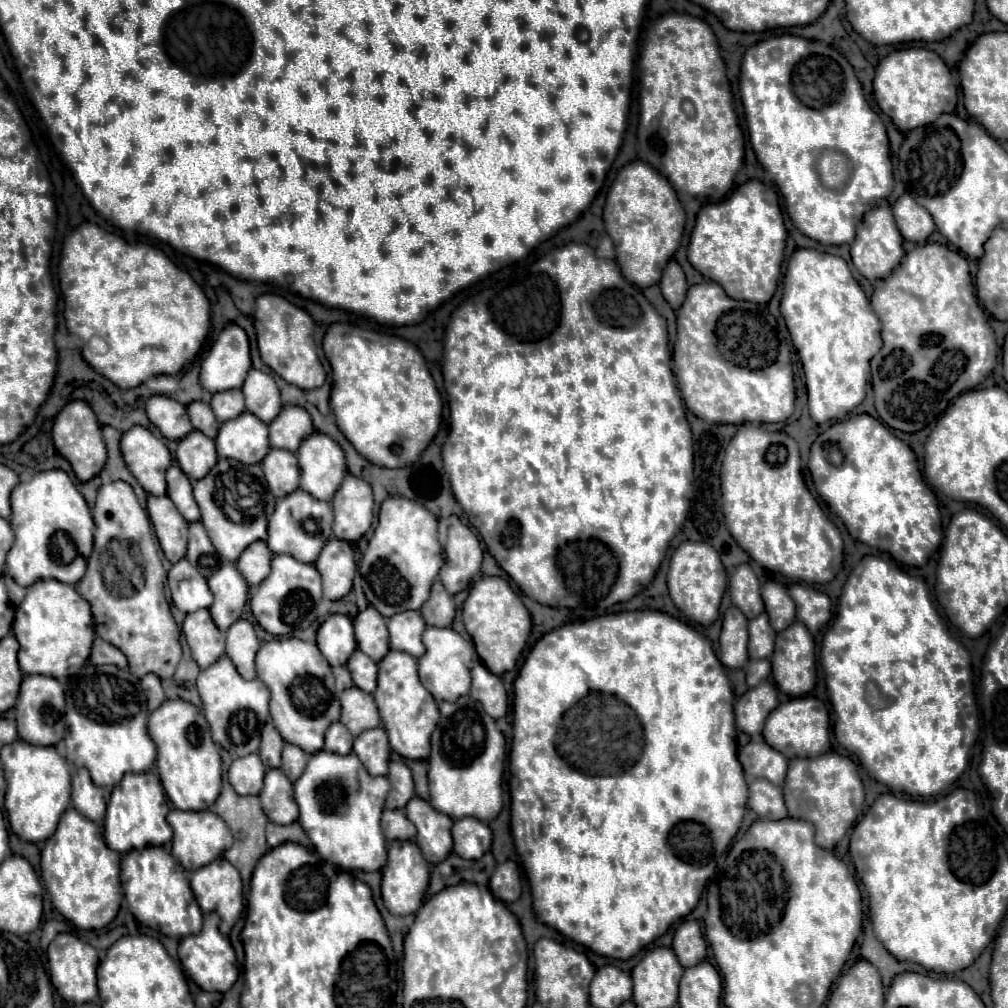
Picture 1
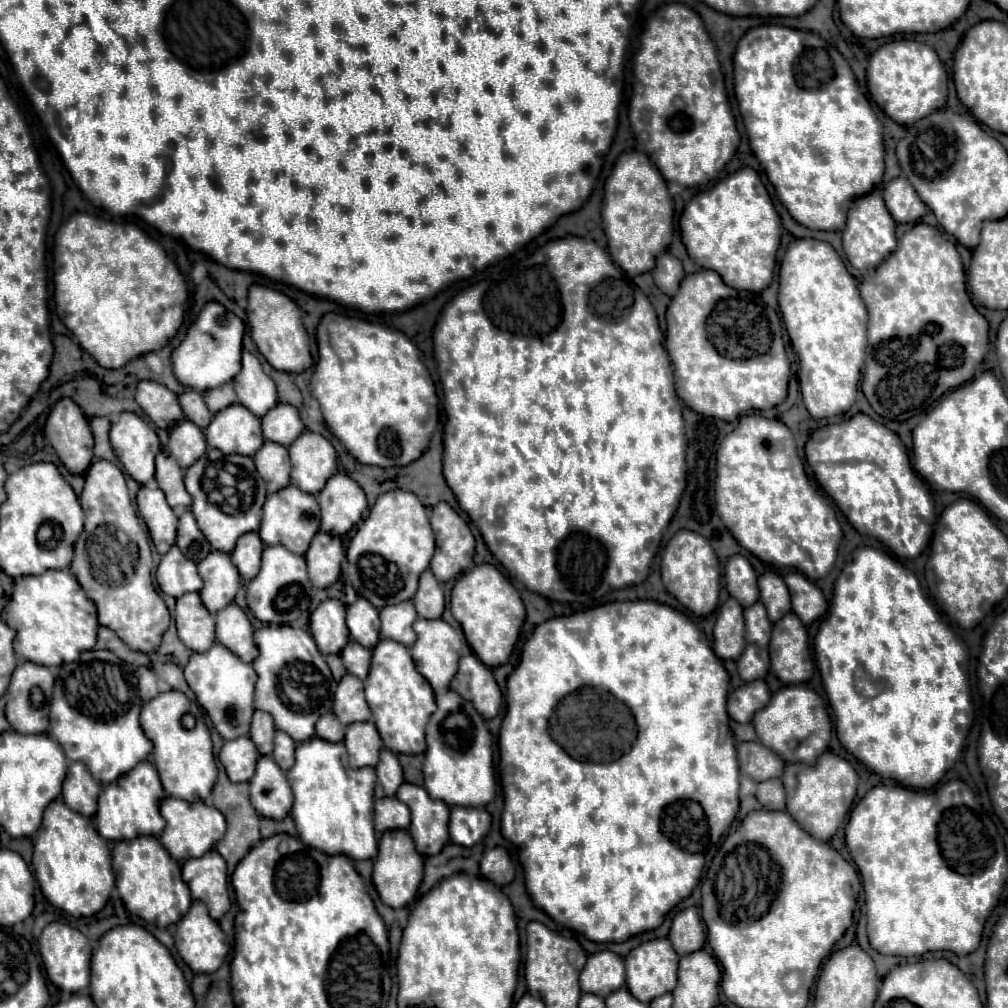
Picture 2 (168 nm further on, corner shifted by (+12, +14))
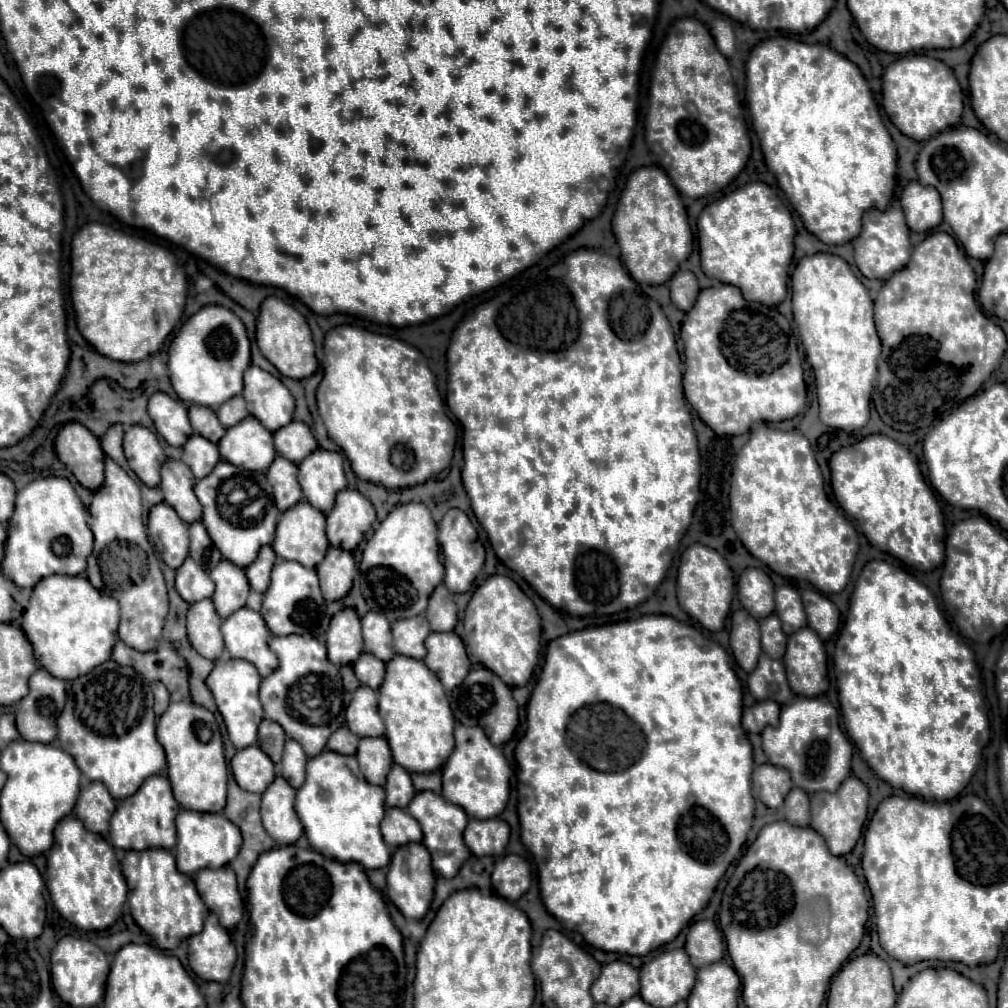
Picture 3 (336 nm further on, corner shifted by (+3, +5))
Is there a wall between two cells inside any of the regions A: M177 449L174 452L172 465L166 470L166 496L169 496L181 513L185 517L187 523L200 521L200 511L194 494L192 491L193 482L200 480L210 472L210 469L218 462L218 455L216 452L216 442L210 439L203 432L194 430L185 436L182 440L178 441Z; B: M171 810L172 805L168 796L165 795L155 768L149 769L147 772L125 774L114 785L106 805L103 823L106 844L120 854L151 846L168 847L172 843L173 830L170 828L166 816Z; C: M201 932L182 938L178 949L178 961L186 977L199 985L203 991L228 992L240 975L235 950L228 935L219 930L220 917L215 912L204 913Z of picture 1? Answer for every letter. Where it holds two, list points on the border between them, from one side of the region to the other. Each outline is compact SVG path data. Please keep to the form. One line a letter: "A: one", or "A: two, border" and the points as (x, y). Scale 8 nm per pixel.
A: two, border (174, 460), (182, 471), (192, 482)
B: one
C: one

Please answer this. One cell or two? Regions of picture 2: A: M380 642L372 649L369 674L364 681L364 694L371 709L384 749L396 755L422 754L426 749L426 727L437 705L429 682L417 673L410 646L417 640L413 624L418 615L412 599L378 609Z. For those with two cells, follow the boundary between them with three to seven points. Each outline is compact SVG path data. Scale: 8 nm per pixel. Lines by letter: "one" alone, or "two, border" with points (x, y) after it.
A: two, border (380, 639), (394, 639), (409, 647)

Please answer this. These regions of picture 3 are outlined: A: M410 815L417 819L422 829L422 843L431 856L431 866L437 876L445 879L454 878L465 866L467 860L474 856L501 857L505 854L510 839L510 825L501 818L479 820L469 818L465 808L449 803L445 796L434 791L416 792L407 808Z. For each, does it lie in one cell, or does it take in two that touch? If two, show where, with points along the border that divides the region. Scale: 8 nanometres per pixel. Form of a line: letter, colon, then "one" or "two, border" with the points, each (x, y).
A: two, border (469, 818), (462, 838), (471, 853)

